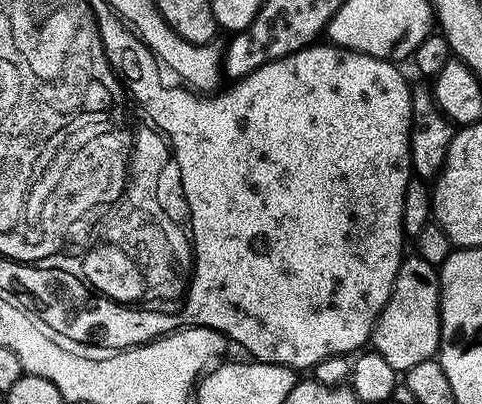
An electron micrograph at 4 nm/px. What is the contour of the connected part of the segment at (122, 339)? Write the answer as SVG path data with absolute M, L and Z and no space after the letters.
M315 44L304 47L300 52L292 52L275 62L264 64L247 78L241 79L240 84L235 85L238 86L235 90L223 89L209 96L186 88L173 90L169 85L150 86L150 74L146 74L146 86L138 86L138 90L142 90L142 98L150 98L150 94L158 98L158 90L162 90L162 110L154 110L158 102L141 102L138 106L144 108L148 116L156 118L156 122L168 130L156 136L162 140L164 148L173 148L178 152L178 162L168 162L168 172L164 175L164 200L178 218L162 218L162 222L158 222L158 218L140 218L140 270L134 268L134 264L130 264L116 250L99 250L93 245L89 247L91 260L88 270L92 271L92 278L98 278L98 282L130 282L130 294L126 294L122 286L114 286L114 290L110 290L110 294L102 294L102 298L94 294L93 305L90 306L92 318L84 320L82 332L76 332L76 328L69 329L73 338L98 348L122 350L125 346L151 342L152 339L161 338L162 335L180 330L183 326L207 326L220 331L223 339L230 341L231 338L236 345L243 346L250 353L247 355L251 359L287 366L295 372L310 372L314 366L329 357L350 356L361 351L371 341L376 320L384 304L388 304L396 272L404 257L404 192L408 192L412 177L412 86L411 83L406 83L405 76L398 69L395 63L387 62L384 58L352 52L339 46Z

